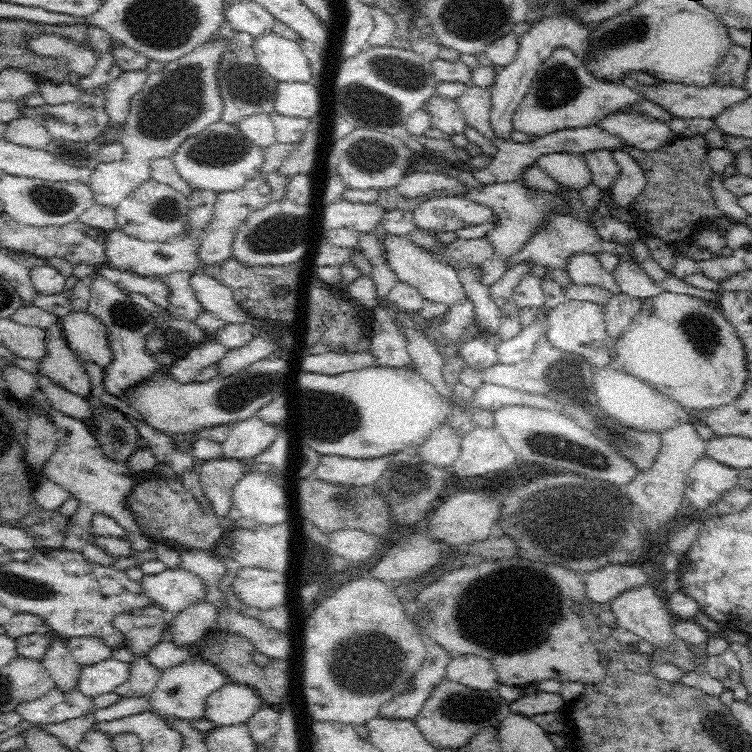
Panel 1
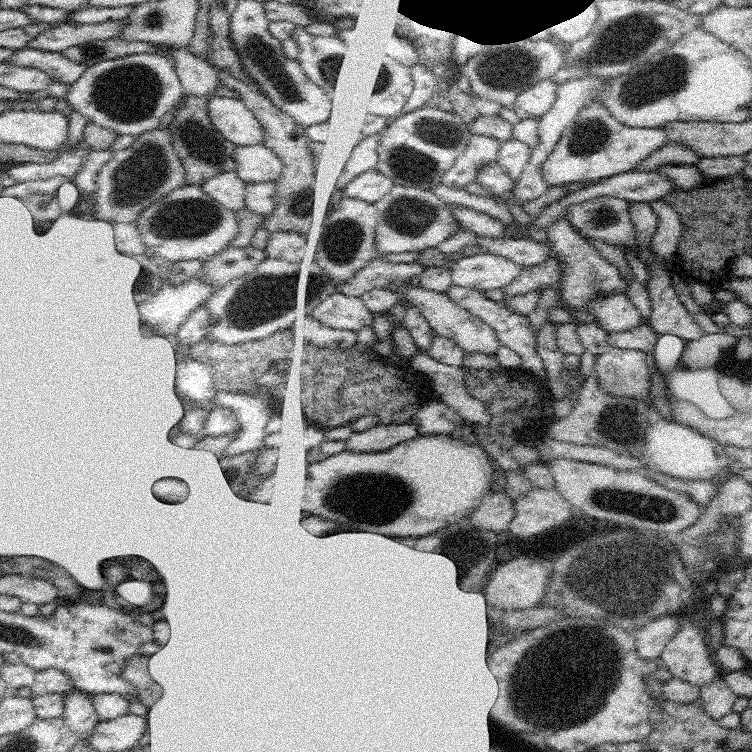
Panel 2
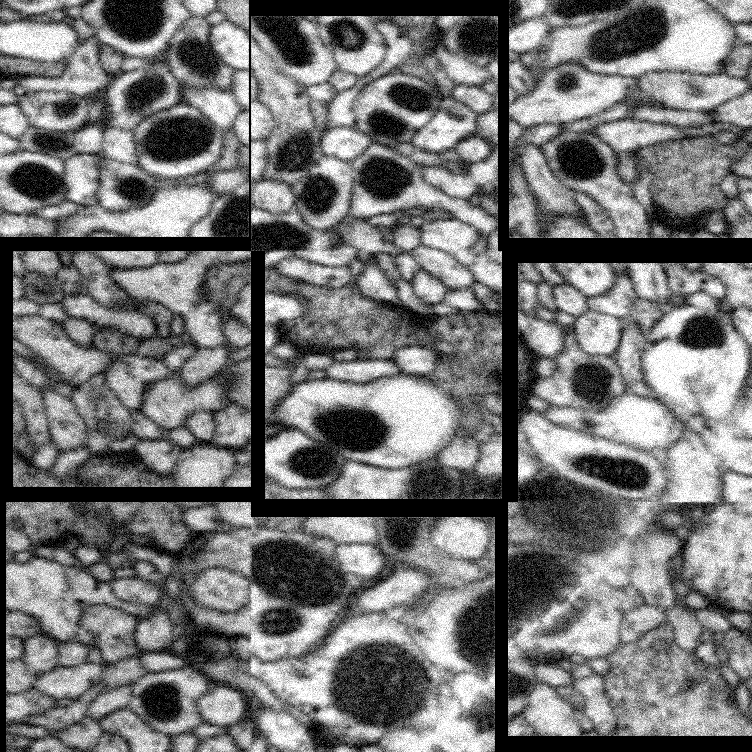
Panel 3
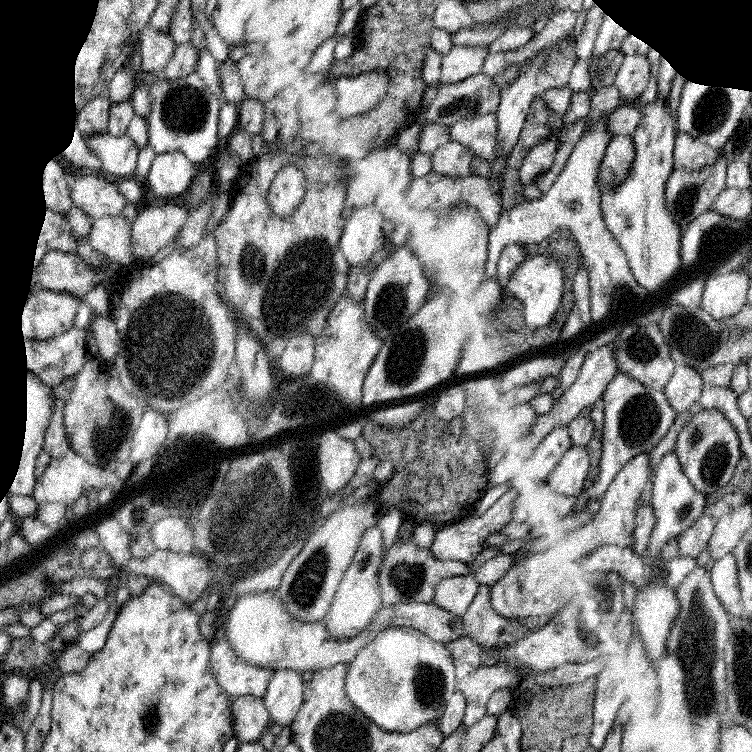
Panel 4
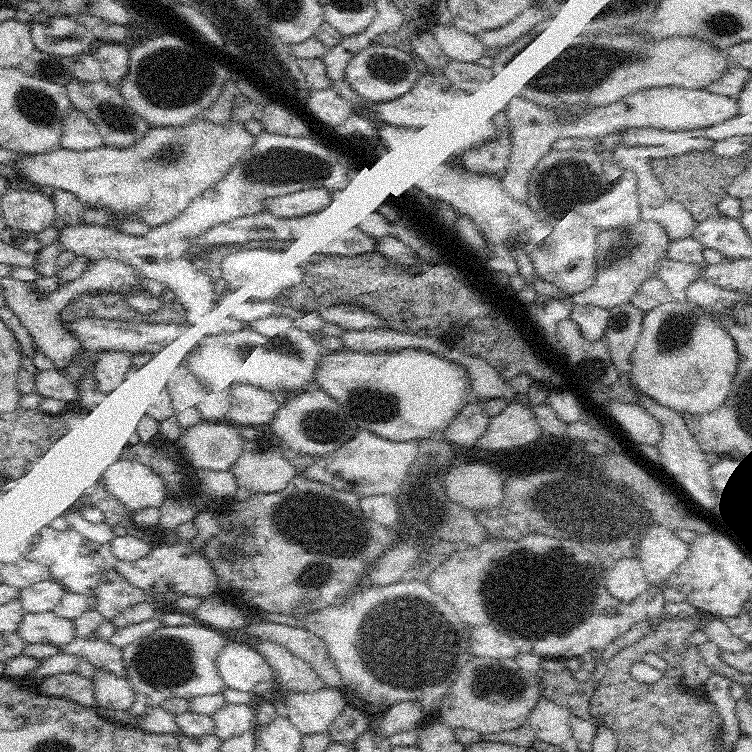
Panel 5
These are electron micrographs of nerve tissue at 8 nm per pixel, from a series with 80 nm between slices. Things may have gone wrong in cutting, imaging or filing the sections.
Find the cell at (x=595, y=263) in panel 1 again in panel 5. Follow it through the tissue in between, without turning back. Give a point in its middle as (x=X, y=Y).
(x=565, y=251)

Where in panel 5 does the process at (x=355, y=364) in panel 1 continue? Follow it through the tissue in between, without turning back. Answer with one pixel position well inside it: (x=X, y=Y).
(x=371, y=341)

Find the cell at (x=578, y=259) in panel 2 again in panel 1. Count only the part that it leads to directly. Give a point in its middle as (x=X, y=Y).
(x=566, y=236)

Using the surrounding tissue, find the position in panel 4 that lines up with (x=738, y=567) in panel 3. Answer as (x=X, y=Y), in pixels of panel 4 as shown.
(x=149, y=657)

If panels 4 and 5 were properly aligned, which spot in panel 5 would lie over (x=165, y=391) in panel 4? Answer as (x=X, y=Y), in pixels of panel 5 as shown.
(x=451, y=639)

